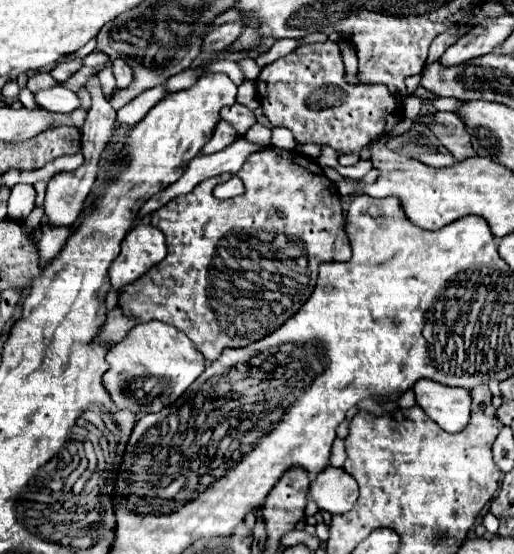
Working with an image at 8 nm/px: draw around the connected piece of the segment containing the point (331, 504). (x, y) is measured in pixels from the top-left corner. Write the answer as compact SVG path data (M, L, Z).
M328 465L310 483L310 499L318 503L322 511L346 513L354 507L358 499L358 483L344 469Z

